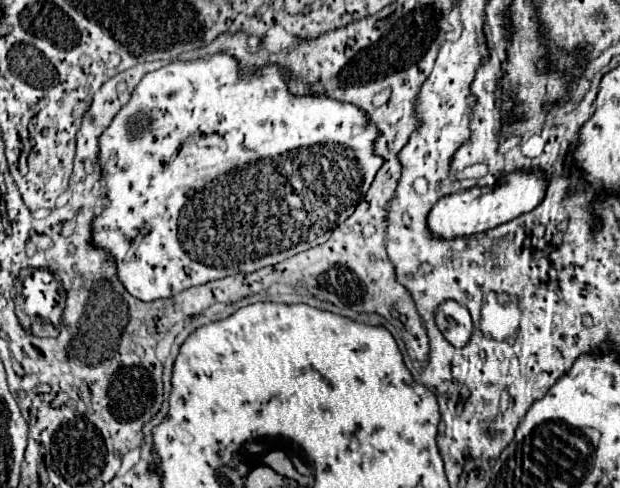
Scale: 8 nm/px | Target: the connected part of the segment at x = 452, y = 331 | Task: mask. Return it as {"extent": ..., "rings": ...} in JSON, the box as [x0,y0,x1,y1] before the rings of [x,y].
{"extent":[435,300,473,348],"rings":[[[447,300],[437,308],[435,320],[437,320],[441,334],[455,348],[463,348],[469,342],[469,338],[473,334],[473,320],[465,306],[457,304],[455,300]]]}

